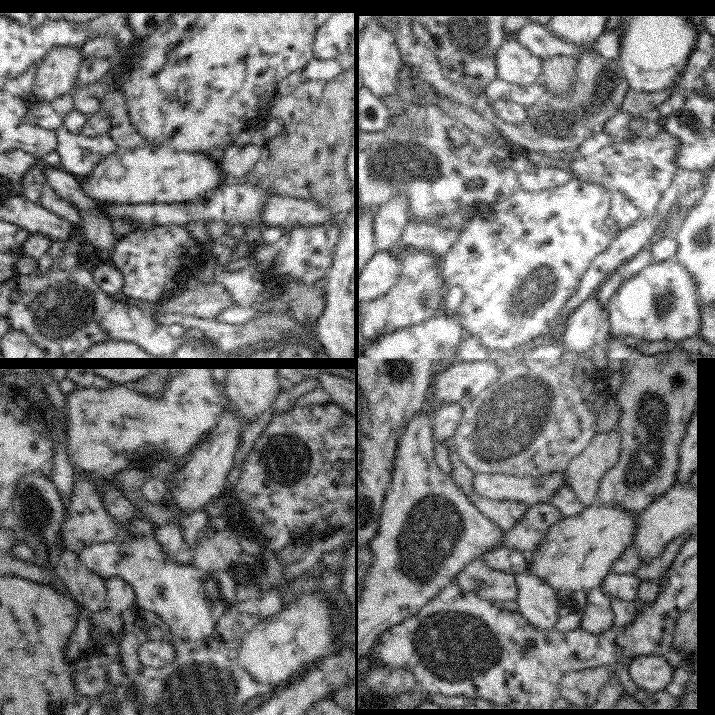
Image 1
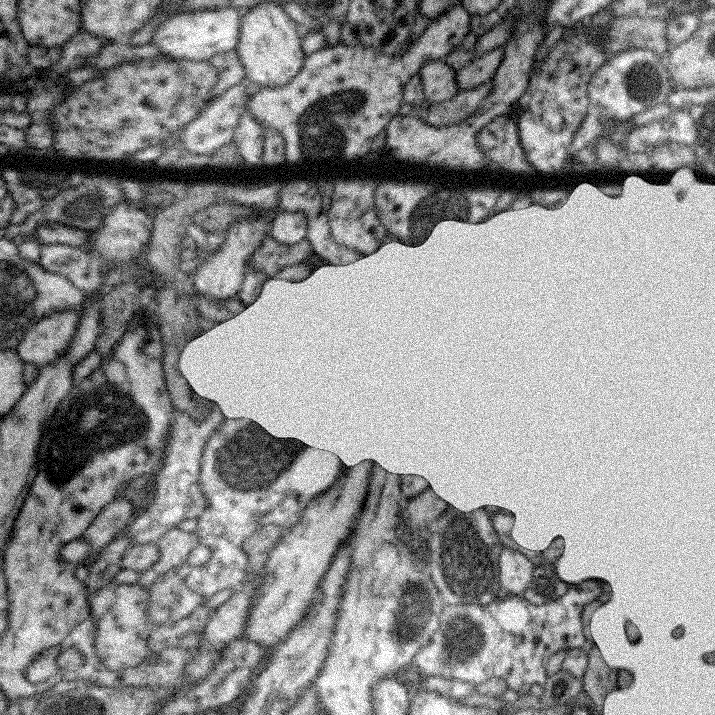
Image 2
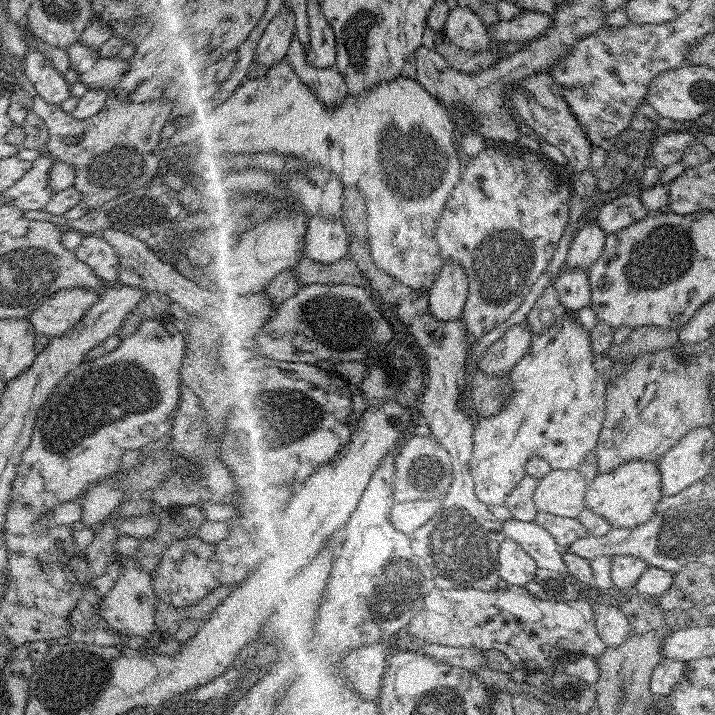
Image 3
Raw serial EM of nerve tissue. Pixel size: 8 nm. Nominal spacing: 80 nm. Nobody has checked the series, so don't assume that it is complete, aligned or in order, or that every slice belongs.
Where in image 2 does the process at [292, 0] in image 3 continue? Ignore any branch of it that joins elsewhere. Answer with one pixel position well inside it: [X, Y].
[249, 136]

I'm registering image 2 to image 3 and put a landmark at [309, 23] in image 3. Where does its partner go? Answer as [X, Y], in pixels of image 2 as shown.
[252, 121]

